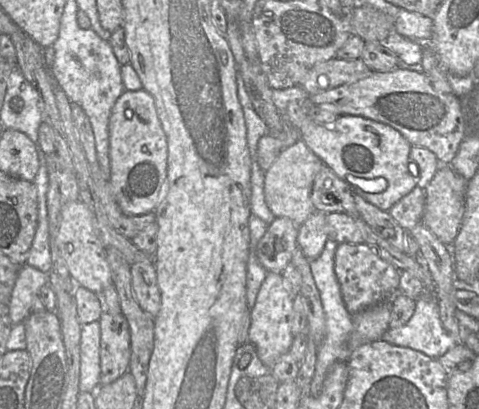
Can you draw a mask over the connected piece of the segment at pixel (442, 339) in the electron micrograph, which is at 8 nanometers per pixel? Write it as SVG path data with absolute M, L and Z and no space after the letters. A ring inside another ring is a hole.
M427 287L425 293L416 300L415 310L409 321L401 327L389 328L381 340L409 347L435 359L457 344L443 327L436 296Z

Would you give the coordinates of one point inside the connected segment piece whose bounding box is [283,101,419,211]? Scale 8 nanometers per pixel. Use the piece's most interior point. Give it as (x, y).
(373, 157)

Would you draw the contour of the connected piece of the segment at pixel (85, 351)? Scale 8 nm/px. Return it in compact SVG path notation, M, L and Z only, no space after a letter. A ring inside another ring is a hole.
M100 324L81 325L79 391L95 393L100 386Z

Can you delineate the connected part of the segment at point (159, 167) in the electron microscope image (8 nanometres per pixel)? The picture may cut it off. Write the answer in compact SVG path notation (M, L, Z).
M144 89L124 90L112 108L109 119L110 179L113 197L121 211L130 216L154 212L161 201L161 187L167 178L167 138L158 118L154 98Z

